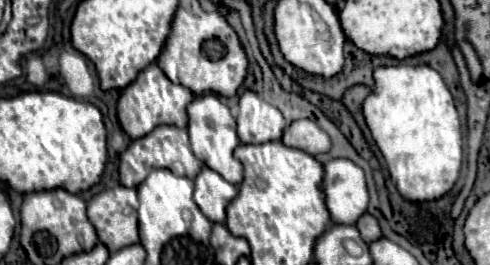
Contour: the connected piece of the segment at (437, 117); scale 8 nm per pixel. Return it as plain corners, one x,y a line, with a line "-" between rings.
428,65
378,67
374,71
374,81
376,81
376,89
364,101
364,117
366,117
366,123
372,131
376,145
380,147
380,151
388,163
392,181
396,183
400,195
406,197
408,201
440,199
454,187
454,183
460,175
460,167
462,167
460,119
458,119
458,111
454,107
454,99
448,91
446,83
438,75
438,71
434,71

